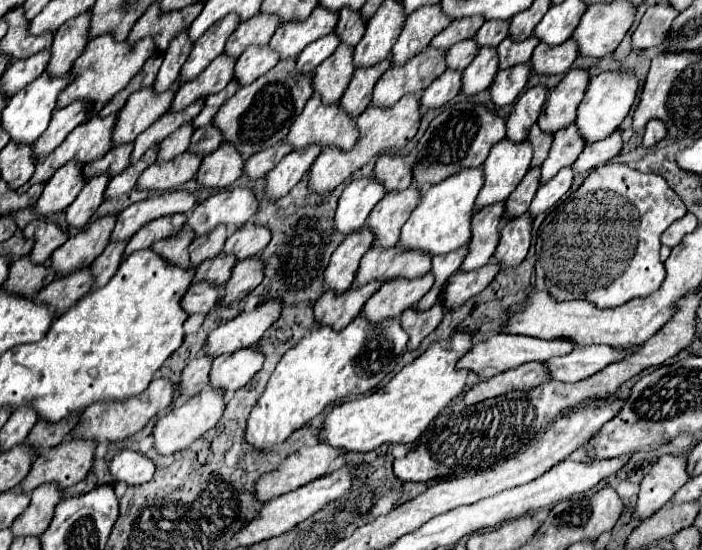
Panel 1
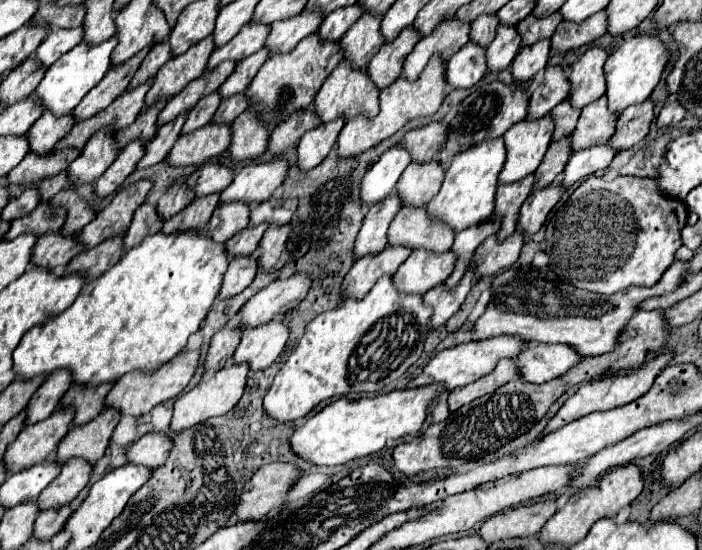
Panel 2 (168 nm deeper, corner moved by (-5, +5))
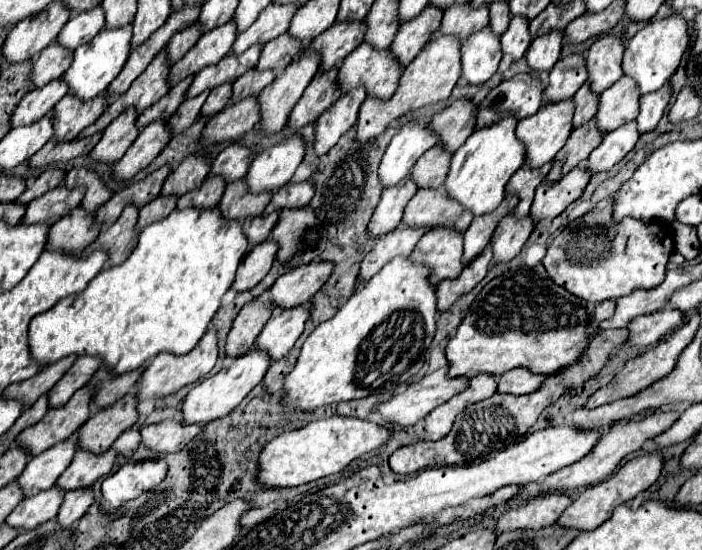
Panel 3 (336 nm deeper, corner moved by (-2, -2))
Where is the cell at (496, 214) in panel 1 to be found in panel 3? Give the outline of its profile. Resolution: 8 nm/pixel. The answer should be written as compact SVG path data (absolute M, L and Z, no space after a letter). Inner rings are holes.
M523 163L517 173L509 179L507 183L507 193L513 193L513 195L519 195L519 205L515 207L513 215L515 217L527 217L529 215L529 209L531 209L531 203L533 203L533 195L535 195L535 189L539 187L539 183L547 177L551 169L551 163L545 163L541 167L529 167L527 163Z

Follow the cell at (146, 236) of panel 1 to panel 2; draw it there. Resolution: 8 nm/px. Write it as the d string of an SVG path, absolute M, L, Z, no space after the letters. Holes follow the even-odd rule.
M178 182L172 184L166 194L158 200L156 210L158 210L158 218L162 222L166 222L168 218L172 218L174 214L178 214L180 210L184 210L184 206L188 206L194 200L194 192L186 190L184 186L180 186Z

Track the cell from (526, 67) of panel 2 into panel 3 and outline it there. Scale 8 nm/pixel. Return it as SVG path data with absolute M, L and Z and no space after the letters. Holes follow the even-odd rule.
M553 31L533 39L525 55L529 67L533 71L551 71L561 55L561 47L563 47L563 31Z

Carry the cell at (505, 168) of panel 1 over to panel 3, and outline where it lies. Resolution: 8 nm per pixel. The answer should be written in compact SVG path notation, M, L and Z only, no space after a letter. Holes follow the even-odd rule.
M563 99L545 103L535 115L519 121L517 137L527 147L529 165L545 165L557 155L573 131L573 113L575 101Z

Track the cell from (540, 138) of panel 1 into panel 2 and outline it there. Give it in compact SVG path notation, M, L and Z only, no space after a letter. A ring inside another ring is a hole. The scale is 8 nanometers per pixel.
M564 100L564 102L560 102L548 116L550 116L552 122L554 122L552 142L556 142L556 140L560 140L562 136L568 136L568 134L576 128L576 120L578 120L578 116L580 116L580 110L572 108L572 106L566 104L566 100Z

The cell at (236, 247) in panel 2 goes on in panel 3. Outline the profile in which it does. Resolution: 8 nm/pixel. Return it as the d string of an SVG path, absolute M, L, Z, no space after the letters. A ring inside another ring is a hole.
M269 213L269 215L257 215L257 217L247 217L243 221L243 231L249 239L251 245L257 245L265 241L271 235L271 229L275 227L279 219L279 213Z

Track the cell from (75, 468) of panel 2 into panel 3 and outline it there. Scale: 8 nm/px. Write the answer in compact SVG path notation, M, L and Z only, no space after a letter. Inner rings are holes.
M77 449L71 465L65 469L65 473L59 477L57 485L63 491L71 489L81 489L93 485L99 477L107 475L117 463L117 453L115 449L107 449L105 453L97 455L87 449Z

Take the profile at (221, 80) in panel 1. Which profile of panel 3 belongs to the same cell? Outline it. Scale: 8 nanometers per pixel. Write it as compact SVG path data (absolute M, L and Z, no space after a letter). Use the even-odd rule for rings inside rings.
M271 3L269 7L263 9L263 13L257 17L257 21L243 33L239 33L235 45L233 45L233 53L243 53L245 49L249 49L255 43L267 43L275 37L279 37L281 33L285 33L289 29L289 21L293 19L293 13L299 9L299 5L287 3L287 5L277 5Z

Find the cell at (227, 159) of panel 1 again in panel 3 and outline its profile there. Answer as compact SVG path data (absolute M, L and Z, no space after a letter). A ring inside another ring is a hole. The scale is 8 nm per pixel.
M303 53L301 57L293 59L293 63L287 65L287 69L261 91L261 129L265 133L283 129L293 105L301 99L305 87L317 73L319 63L319 53Z

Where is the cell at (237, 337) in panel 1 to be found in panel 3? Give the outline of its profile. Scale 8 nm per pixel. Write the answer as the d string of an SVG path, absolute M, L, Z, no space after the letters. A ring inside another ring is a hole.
M313 261L301 267L293 267L271 287L271 301L279 309L297 307L309 301L331 277L333 267L333 261Z

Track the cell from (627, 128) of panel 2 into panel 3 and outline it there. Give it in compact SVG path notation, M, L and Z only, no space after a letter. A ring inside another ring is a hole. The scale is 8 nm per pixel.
M667 81L661 89L657 89L657 91L647 93L647 95L641 97L641 111L639 111L639 117L637 117L637 123L639 123L639 131L641 133L653 131L657 127L663 111L669 105L671 93L673 93L671 81Z

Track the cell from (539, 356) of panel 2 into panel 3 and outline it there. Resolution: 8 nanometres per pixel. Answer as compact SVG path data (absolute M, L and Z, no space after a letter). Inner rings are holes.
M513 369L497 377L497 393L511 393L511 395L527 395L539 389L545 375L529 373L527 369Z

